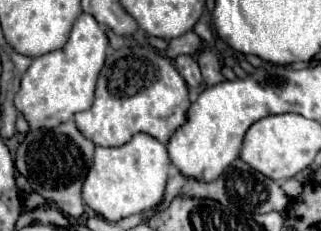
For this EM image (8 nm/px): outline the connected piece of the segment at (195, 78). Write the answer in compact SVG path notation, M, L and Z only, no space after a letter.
M179 55L175 59L175 67L177 71L183 75L183 79L187 81L187 85L191 89L197 89L203 81L201 77L201 71L199 71L199 65L197 65L197 59L193 55Z

